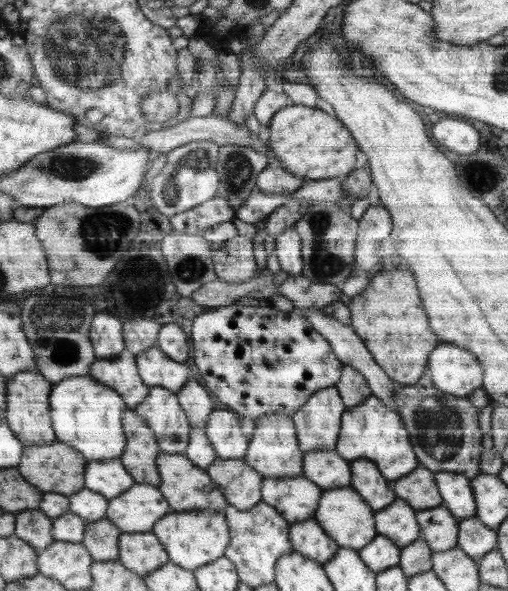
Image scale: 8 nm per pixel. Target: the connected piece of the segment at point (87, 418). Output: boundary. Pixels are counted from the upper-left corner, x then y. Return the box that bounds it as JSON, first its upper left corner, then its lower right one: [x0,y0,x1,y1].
[49,375,129,461]

